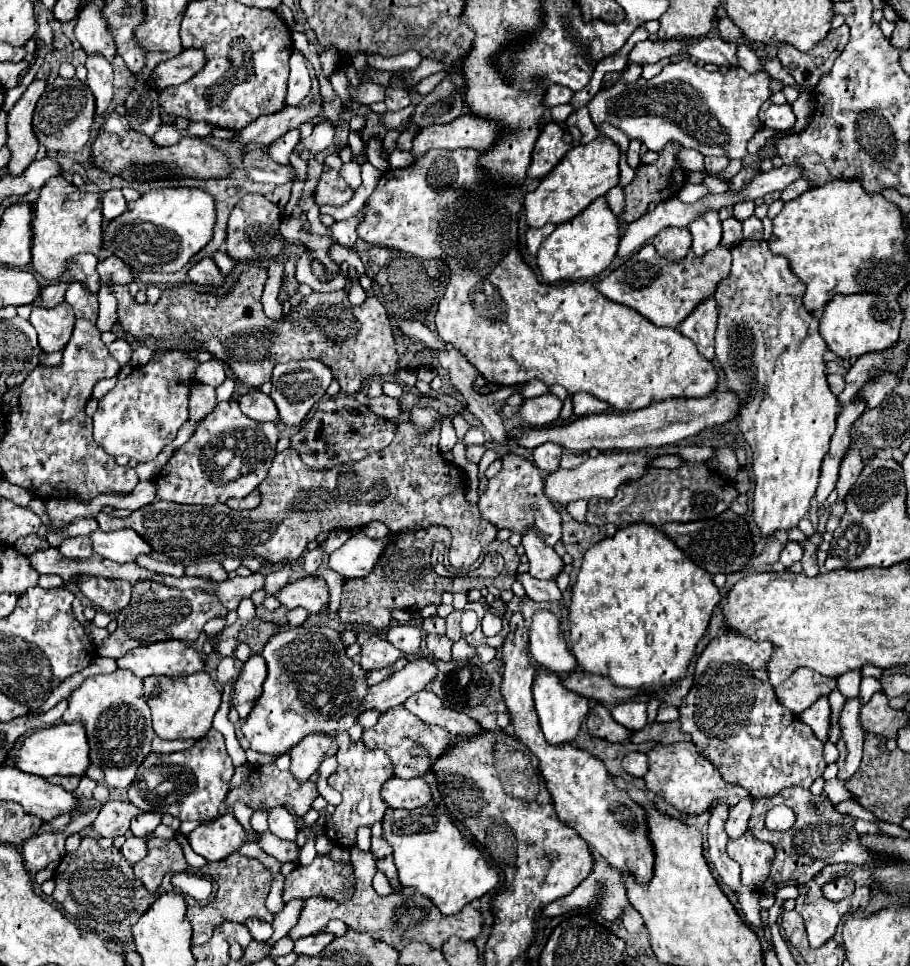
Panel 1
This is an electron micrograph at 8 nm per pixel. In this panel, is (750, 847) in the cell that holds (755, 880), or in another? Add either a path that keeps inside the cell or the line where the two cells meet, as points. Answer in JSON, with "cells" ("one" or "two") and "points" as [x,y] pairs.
{"cells":"one","points":[[750,873]]}

